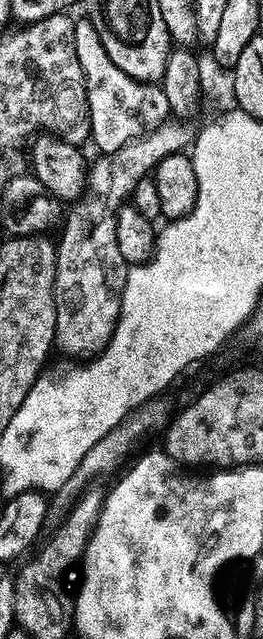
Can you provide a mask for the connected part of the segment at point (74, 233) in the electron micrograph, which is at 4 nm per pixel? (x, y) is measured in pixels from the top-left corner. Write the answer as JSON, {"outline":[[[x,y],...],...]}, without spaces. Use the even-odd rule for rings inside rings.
{"outline":[[[165,120],[158,126],[152,127],[147,134],[138,136],[134,140],[130,140],[126,144],[122,144],[122,148],[118,148],[118,152],[110,152],[109,154],[97,157],[97,162],[91,163],[90,169],[86,174],[86,189],[79,199],[71,203],[70,209],[72,210],[63,219],[64,231],[60,234],[60,242],[58,238],[58,245],[56,246],[56,271],[54,272],[54,280],[52,281],[52,295],[54,296],[54,308],[56,309],[56,338],[54,346],[57,351],[59,349],[64,354],[88,354],[84,356],[92,356],[107,346],[108,341],[112,339],[112,333],[116,327],[116,318],[120,315],[120,292],[124,288],[124,281],[128,275],[128,263],[124,262],[122,253],[119,251],[118,240],[116,239],[116,220],[117,211],[120,209],[122,203],[125,201],[126,196],[131,195],[132,189],[136,187],[138,180],[144,178],[149,172],[155,171],[158,163],[166,160],[166,156],[171,154],[179,154],[189,149],[190,143],[193,141],[193,131],[188,131],[183,121],[180,120]]]}

